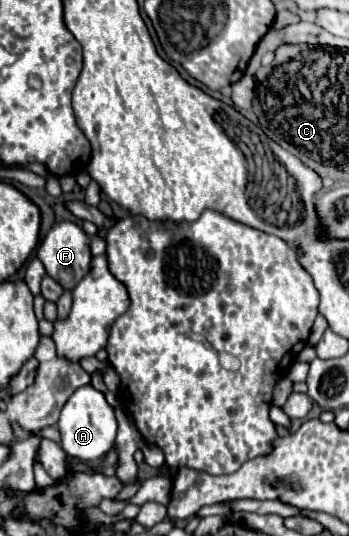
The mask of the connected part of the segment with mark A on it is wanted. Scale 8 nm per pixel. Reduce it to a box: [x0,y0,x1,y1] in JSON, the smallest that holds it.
[57,386,117,462]

